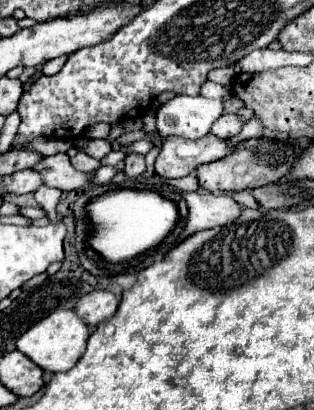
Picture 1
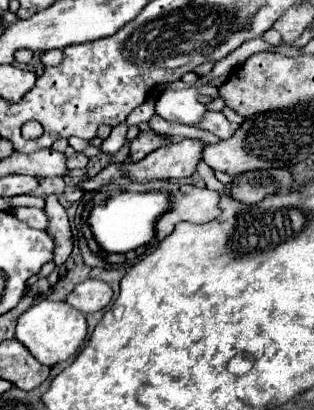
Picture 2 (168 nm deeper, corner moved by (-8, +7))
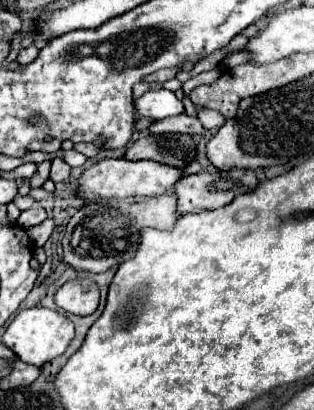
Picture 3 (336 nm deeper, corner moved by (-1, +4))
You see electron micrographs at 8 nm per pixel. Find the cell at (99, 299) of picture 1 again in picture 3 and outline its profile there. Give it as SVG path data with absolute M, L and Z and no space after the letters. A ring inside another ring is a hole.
M89 278L69 280L57 290L55 304L69 314L77 316L93 314L99 306L99 288Z

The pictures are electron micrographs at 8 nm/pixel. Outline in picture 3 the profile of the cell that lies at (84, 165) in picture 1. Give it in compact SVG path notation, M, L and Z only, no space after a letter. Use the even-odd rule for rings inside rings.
M53 158L53 166L51 166L51 180L53 180L53 182L67 180L69 174L71 174L71 166L69 166L63 158Z

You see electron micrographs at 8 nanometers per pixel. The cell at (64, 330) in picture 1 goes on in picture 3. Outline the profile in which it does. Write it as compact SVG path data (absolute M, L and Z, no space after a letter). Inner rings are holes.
M35 306L35 308L27 308L27 310L21 310L13 320L11 324L7 326L7 332L3 334L3 342L27 364L33 364L33 366L43 366L45 362L61 356L69 342L73 340L75 336L75 326L73 322L57 312L57 310L49 310L49 308L43 308L43 306Z

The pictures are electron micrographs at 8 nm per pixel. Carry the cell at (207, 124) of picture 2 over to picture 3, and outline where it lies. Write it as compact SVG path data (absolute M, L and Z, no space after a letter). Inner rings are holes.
M181 114L181 116L173 116L173 118L167 118L167 120L159 120L155 124L149 126L149 132L153 134L167 134L167 132L181 132L181 134L201 134L201 136L211 136L209 130L203 128L203 124L199 122L197 116L187 116L187 114Z

